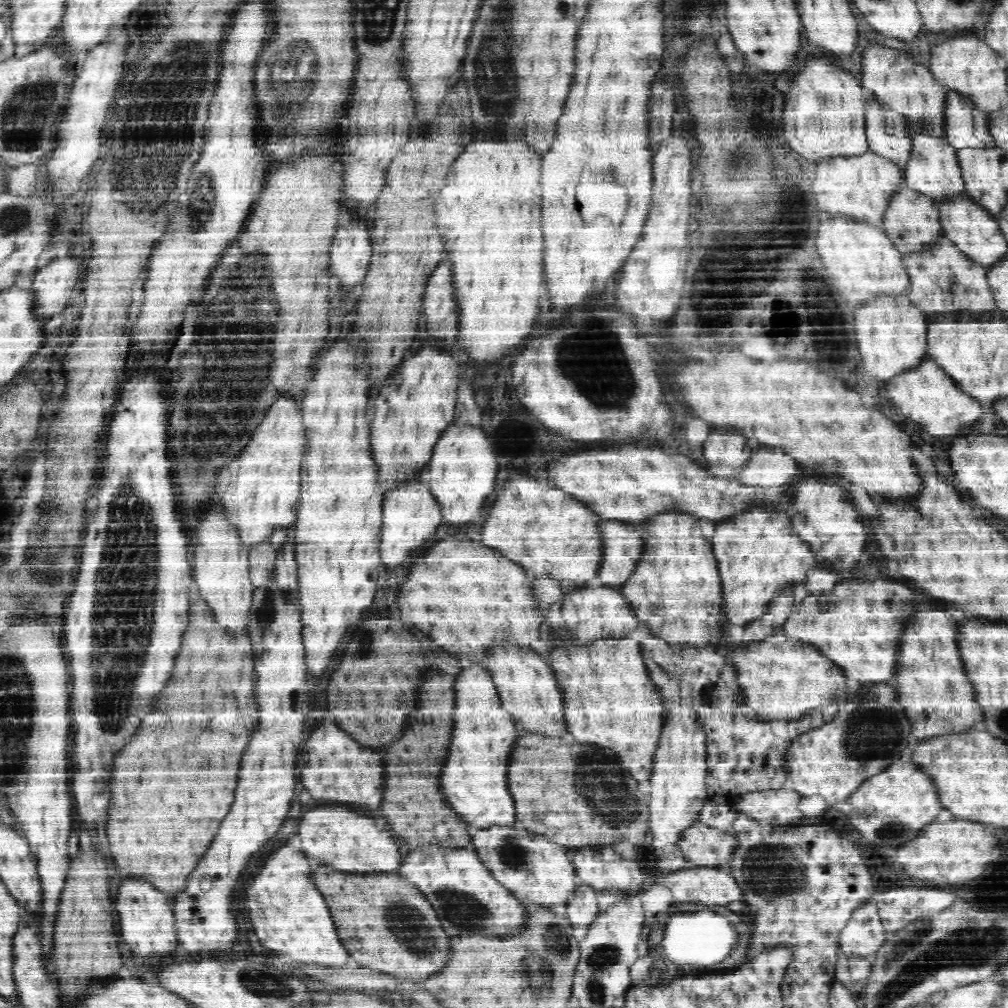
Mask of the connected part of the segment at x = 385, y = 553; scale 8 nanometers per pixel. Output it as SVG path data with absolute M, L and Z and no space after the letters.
M418 480L408 486L401 486L383 501L383 525L381 528L380 558L382 564L394 572L400 568L410 556L418 552L443 524L440 505L428 490L425 481Z

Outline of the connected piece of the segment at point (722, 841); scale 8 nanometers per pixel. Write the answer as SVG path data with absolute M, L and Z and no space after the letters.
M696 822L683 834L683 841L678 845L684 856L690 860L686 869L726 864L739 853L739 834L733 829L720 830L703 822Z

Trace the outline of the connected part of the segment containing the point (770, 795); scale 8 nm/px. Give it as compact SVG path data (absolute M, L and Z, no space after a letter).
M789 786L748 794L732 807L748 812L752 818L772 825L792 825L805 818L798 810L802 793Z

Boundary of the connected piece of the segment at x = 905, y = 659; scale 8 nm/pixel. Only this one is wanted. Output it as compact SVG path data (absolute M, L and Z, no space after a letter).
M924 606L924 614L920 614L919 617L916 617L914 621L911 622L910 628L912 630L907 630L906 636L908 638L904 638L904 650L902 650L902 658L899 660L899 668L898 674L896 677L896 682L898 682L899 687L897 688L897 692L899 692L899 703L905 708L908 720L912 725L912 734L918 738L918 740L926 740L926 738L934 738L934 736L950 736L950 734L964 734L970 733L970 730L974 730L976 728L976 724L982 724L986 720L986 710L979 703L978 694L976 692L976 688L974 688L974 684L970 682L970 678L966 676L967 667L966 662L963 659L962 640L958 640L958 636L960 636L960 626L961 626L962 616L960 614L952 612L951 610L932 610L932 608L928 608L928 606Z

